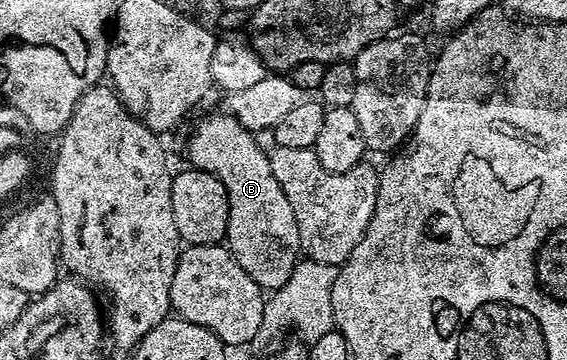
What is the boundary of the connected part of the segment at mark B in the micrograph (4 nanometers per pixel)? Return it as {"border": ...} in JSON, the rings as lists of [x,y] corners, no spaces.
{"border":[[[232,112],[211,113],[208,117],[201,118],[199,126],[192,131],[191,142],[187,145],[187,157],[194,168],[212,173],[225,187],[231,208],[225,238],[227,248],[231,250],[237,263],[241,263],[243,270],[259,284],[260,289],[274,291],[286,283],[289,275],[293,275],[295,262],[301,257],[301,246],[293,207],[289,207],[289,199],[285,197],[285,191],[281,191],[281,183],[277,183],[268,150],[259,146],[258,139],[260,138],[246,129]]]}

